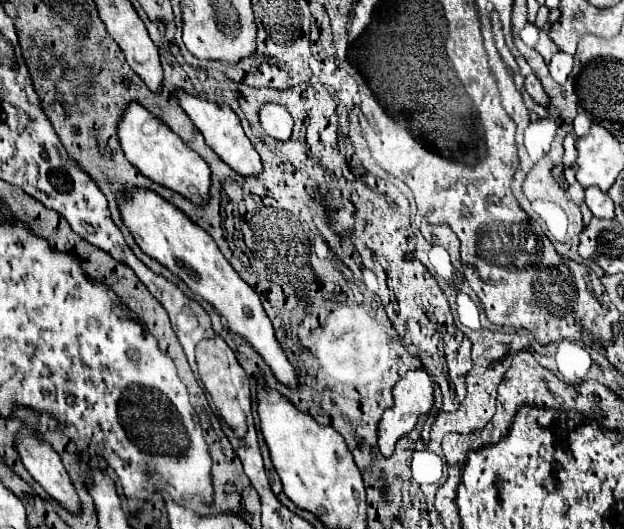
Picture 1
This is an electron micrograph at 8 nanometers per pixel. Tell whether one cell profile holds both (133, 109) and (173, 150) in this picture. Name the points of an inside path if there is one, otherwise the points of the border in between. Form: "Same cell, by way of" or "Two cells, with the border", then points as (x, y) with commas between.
Same cell, by way of (140, 135), (155, 138)

